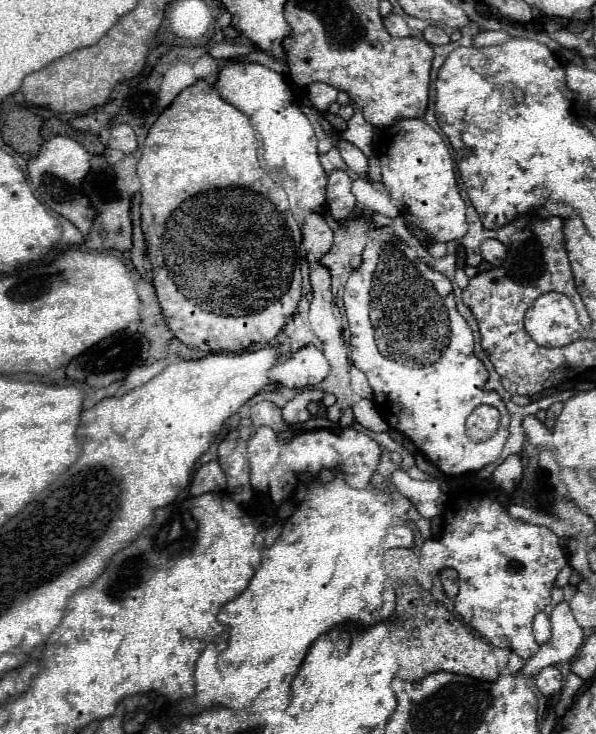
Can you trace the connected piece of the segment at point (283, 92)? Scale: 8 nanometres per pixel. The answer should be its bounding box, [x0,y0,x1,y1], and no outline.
[215,59,327,213]

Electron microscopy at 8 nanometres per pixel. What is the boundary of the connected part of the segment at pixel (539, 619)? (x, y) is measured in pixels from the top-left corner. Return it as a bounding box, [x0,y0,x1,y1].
[533,611,551,645]

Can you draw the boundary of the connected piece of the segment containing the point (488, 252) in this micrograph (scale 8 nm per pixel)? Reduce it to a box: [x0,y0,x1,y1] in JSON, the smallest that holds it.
[481,239,507,267]

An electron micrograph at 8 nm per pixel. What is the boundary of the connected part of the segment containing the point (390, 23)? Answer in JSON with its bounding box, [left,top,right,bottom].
[383,13,411,37]

